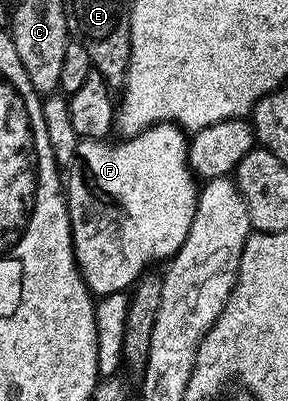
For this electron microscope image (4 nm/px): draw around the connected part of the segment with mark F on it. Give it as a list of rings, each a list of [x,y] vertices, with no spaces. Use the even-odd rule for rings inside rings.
[[[167,121],[157,122],[138,135],[116,143],[89,137],[79,142],[78,152],[68,167],[70,176],[67,174],[64,179],[64,190],[66,207],[70,211],[74,259],[82,280],[95,296],[116,295],[133,288],[149,263],[157,259],[169,260],[180,245],[184,245],[200,190],[188,158],[188,135],[185,133],[177,122]]]

